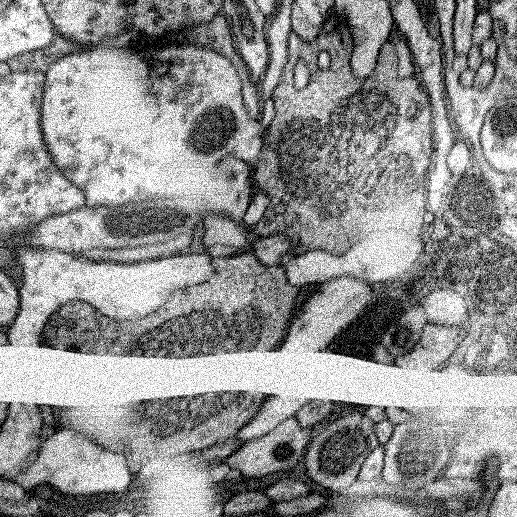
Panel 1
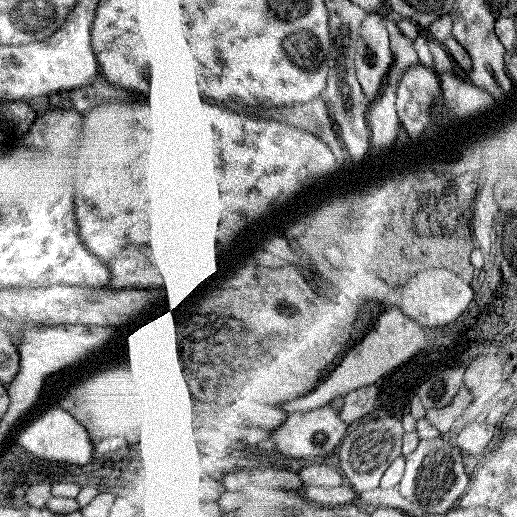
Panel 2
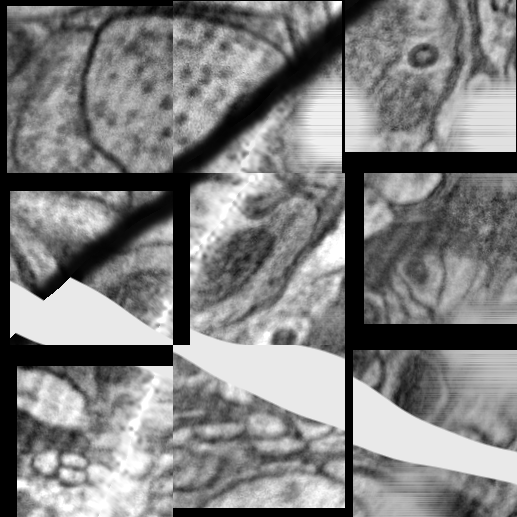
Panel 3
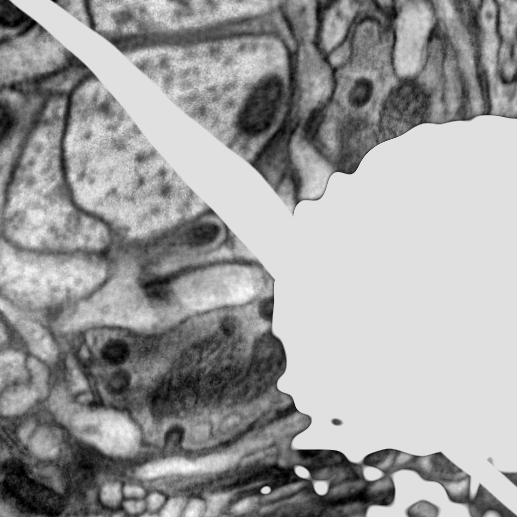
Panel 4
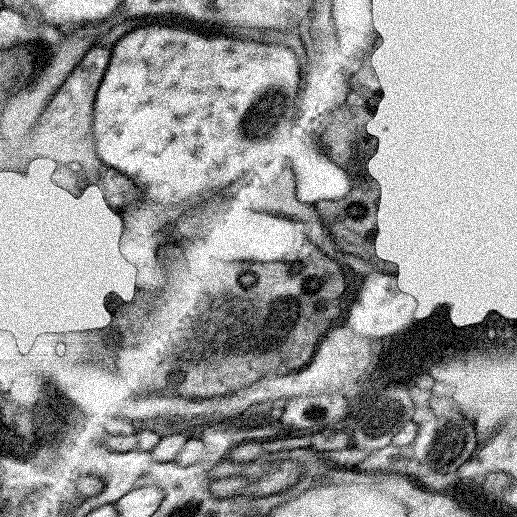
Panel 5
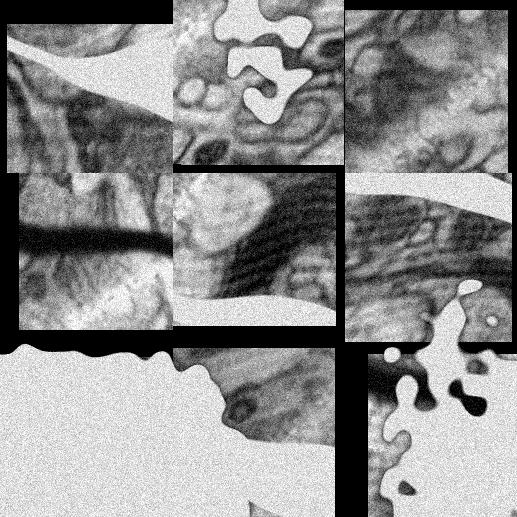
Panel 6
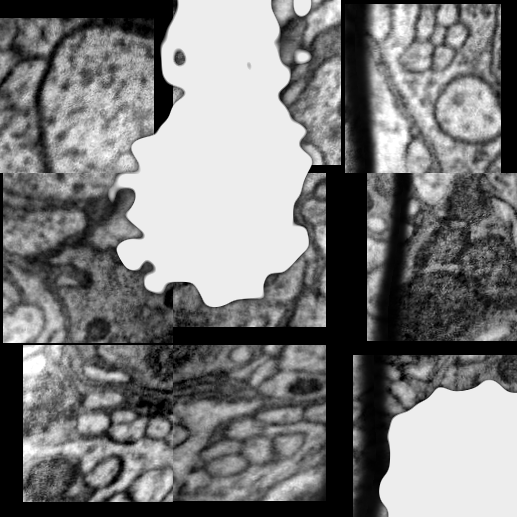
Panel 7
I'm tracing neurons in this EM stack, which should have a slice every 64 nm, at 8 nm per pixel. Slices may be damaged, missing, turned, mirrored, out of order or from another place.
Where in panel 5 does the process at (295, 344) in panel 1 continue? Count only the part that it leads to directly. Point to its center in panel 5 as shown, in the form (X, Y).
(387, 305)

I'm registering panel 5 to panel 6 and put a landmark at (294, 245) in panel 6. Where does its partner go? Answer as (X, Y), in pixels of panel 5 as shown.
(439, 363)

